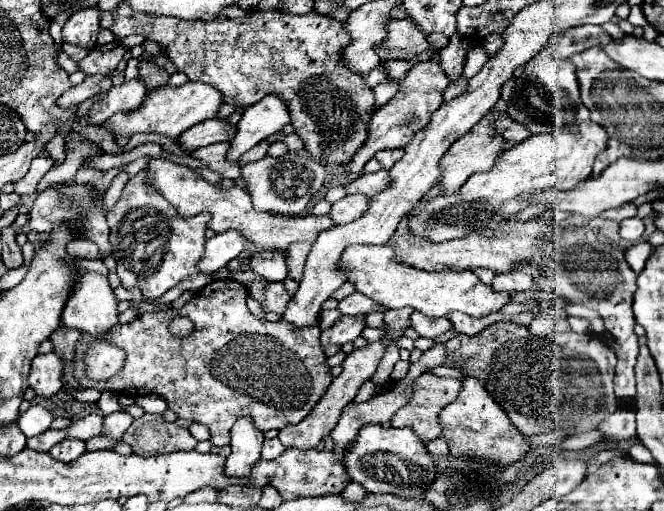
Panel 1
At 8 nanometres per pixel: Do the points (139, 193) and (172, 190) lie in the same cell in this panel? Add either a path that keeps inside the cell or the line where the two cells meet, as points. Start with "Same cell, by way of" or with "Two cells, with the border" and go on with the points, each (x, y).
Two cells, with the border (143, 170), (145, 171), (145, 182), (152, 185), (158, 193), (161, 193), (185, 218), (207, 213), (209, 215), (207, 228)

